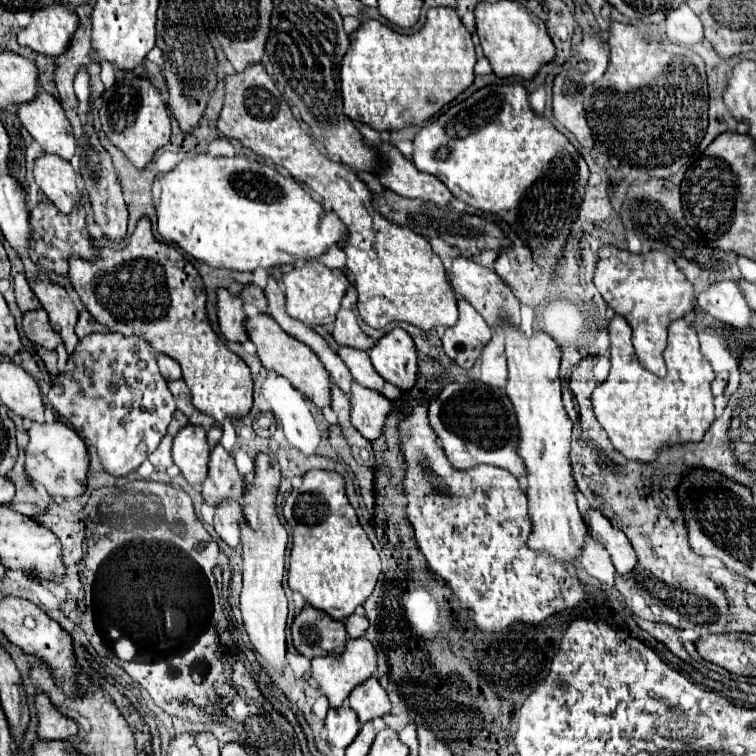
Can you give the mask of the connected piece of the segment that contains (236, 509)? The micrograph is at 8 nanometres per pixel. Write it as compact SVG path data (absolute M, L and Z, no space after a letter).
M223 503L223 507L215 509L213 529L223 539L223 543L235 551L239 551L241 547L241 539L239 539L241 519L243 519L243 511L239 503Z

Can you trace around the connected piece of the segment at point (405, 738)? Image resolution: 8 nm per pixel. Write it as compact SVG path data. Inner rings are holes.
M409 723L409 725L405 725L401 731L399 731L399 739L411 749L411 753L413 755L417 755L417 751L419 751L419 741L417 741L417 729Z

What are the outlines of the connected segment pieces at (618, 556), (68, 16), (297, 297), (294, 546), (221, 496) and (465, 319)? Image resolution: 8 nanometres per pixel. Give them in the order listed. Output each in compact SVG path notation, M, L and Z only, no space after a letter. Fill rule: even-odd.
M589 509L589 535L609 551L609 557L619 575L627 575L627 571L635 567L637 555L625 533L613 527L607 517L599 515L599 509Z
M51 5L43 11L35 11L29 25L17 35L23 47L29 47L47 57L59 57L67 51L73 33L77 31L79 19L65 5Z
M309 261L303 267L293 267L291 271L283 273L283 285L285 285L285 297L287 297L287 313L293 319L299 319L307 323L307 327L315 325L331 325L335 321L335 315L341 307L341 299L347 291L347 277L339 269L329 269L317 261Z
M319 469L305 473L303 485L291 491L287 501L283 503L283 517L291 525L291 555L287 571L287 581L291 591L301 593L311 607L325 611L337 621L345 621L371 595L377 577L381 573L381 559L375 547L371 545L367 533L359 525L355 509L347 501L343 477L335 471L319 471Z
M217 445L209 457L209 475L203 481L203 499L209 507L217 507L223 501L235 501L241 497L243 487L233 457Z
M459 299L457 307L459 307L459 321L457 325L445 329L441 341L445 353L455 363L469 369L481 355L483 347L489 343L491 327L465 299Z

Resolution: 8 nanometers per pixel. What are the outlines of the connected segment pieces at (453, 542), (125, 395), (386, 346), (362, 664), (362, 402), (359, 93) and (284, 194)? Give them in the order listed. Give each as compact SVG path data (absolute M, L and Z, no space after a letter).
M419 403L399 423L399 447L405 459L405 497L407 519L415 529L415 539L423 551L431 571L443 577L453 595L459 599L461 609L469 611L469 619L481 633L505 633L515 623L539 625L547 617L575 609L583 599L583 587L561 563L535 555L527 547L531 521L527 513L527 495L521 491L519 481L505 469L493 465L479 465L471 471L455 471L447 461L437 435L427 423L427 403Z
M95 333L83 337L69 357L65 373L55 379L47 397L55 411L83 439L95 445L103 469L115 477L133 473L159 447L175 411L173 395L167 389L167 381L161 379L151 345L139 337L123 337L119 333Z
M401 327L385 333L367 351L375 371L399 389L411 389L415 385L417 373L417 351L415 343L407 331Z
M349 639L345 645L345 651L339 655L331 655L331 657L315 657L311 661L311 677L317 683L317 687L323 691L323 695L329 699L331 707L337 709L343 705L343 701L347 699L347 695L353 691L353 687L357 687L359 683L363 683L365 679L369 679L377 669L377 655L373 645L365 639Z
M351 383L351 423L357 427L357 431L373 441L381 435L383 421L387 413L391 411L391 401L383 397L379 391L361 387L359 383Z
M433 7L427 11L425 23L417 33L405 35L397 33L391 27L369 19L349 35L349 49L341 63L341 93L343 93L343 111L353 121L367 123L377 131L397 131L409 125L419 125L431 119L441 107L453 101L461 91L465 91L475 75L475 47L471 33L459 19L453 7Z
M209 153L185 157L167 175L159 177L161 197L157 205L159 233L165 241L177 243L191 257L217 269L253 271L255 267L277 267L299 259L319 257L329 247L347 237L343 223L321 203L317 203L291 177L279 175L277 169L245 157L213 157Z

